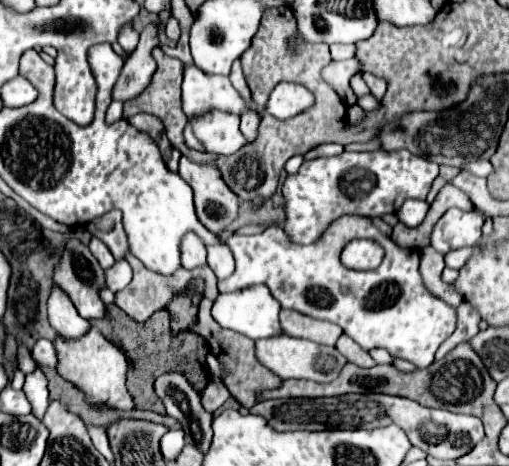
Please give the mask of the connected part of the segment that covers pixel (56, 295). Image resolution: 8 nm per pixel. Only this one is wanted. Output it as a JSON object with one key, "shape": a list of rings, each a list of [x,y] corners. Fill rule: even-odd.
{"shape":[[[56,285],[54,291],[50,291],[50,299],[48,299],[48,319],[58,335],[70,339],[80,337],[90,329],[90,323],[86,323],[86,319],[78,315],[70,297]]]}

